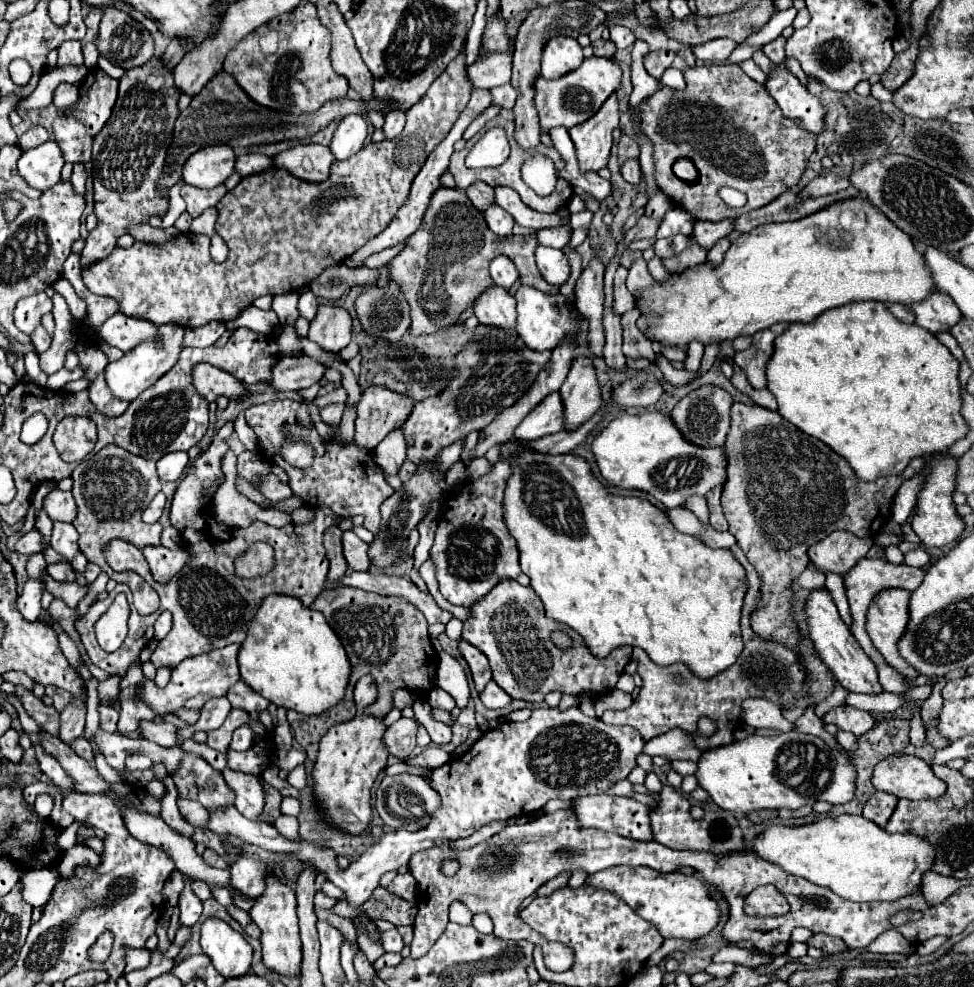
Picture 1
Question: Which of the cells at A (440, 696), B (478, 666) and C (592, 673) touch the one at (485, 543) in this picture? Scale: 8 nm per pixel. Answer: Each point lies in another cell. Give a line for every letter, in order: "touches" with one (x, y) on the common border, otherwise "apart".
A: apart
B: apart
C: touches (496, 585)

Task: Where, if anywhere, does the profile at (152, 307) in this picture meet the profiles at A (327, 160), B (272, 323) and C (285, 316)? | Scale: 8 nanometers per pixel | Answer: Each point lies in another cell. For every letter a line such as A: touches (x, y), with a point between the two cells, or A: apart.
A: touches (303, 180)
B: touches (239, 312)
C: touches (284, 293)

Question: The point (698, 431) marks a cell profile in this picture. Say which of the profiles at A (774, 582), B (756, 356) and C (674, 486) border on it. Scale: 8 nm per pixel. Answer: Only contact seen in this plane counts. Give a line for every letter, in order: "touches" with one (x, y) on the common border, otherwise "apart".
A: touches (730, 423)
B: apart
C: touches (686, 439)

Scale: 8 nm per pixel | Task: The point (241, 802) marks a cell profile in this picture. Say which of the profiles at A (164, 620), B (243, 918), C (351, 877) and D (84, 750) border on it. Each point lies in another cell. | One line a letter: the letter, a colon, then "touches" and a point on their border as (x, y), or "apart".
A: apart
B: apart
C: touches (242, 814)
D: apart

